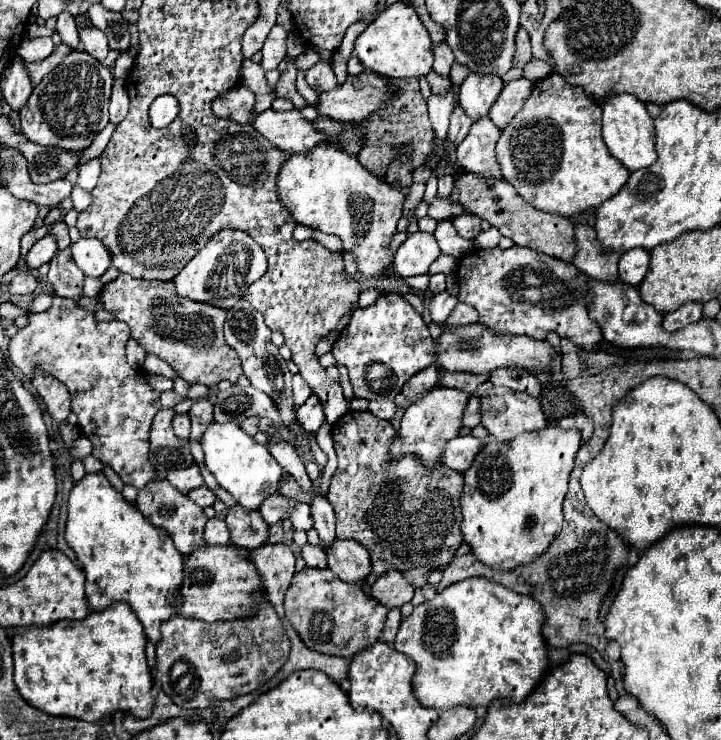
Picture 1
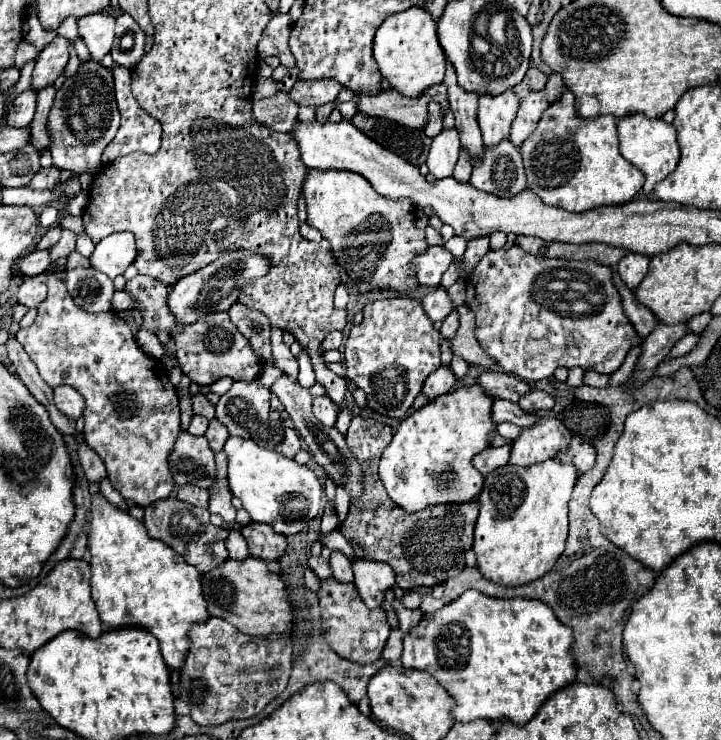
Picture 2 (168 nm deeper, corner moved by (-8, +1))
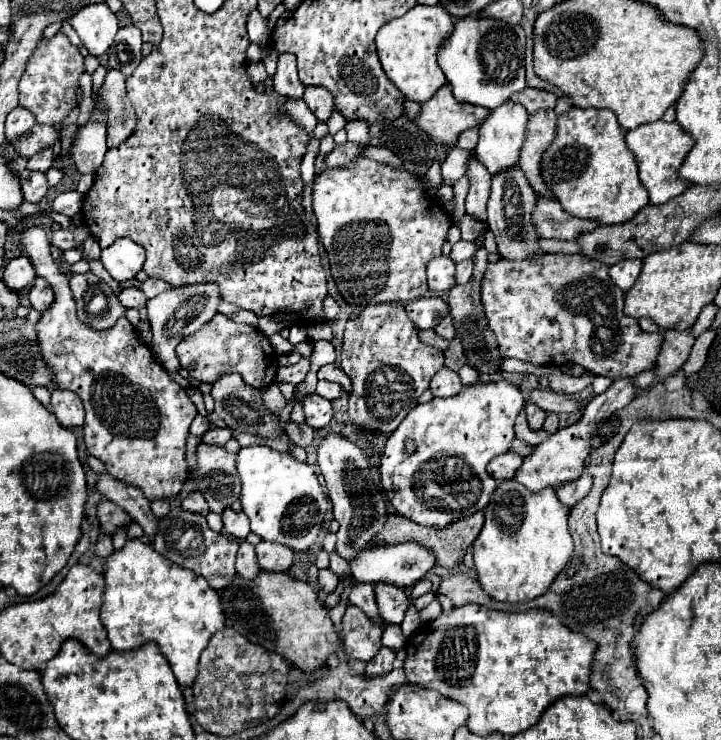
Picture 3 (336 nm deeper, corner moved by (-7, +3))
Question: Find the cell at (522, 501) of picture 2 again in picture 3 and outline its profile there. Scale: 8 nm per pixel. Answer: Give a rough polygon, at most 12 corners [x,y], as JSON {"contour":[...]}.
{"contour":[[504,480],[474,542],[482,590],[542,596],[574,548],[556,490]]}

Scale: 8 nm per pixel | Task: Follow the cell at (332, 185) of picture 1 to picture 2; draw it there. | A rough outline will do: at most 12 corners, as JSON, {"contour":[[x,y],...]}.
{"contour":[[309,170],[307,224],[361,292],[417,286],[415,208]]}

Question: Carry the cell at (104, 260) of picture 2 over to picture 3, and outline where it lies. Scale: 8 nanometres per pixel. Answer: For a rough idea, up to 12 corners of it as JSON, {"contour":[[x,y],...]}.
{"contour":[[118,238],[102,250],[102,264],[116,282],[136,278],[144,248]]}

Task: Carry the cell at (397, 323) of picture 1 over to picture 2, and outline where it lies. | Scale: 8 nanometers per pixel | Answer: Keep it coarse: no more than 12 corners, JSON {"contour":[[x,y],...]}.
{"contour":[[419,300],[369,302],[345,342],[371,410],[403,418],[441,366]]}

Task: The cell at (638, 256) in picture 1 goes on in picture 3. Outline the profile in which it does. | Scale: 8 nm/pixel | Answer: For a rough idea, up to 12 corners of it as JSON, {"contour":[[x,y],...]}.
{"contour":[[622,260],[610,266],[610,278],[624,292],[640,274],[642,260]]}

